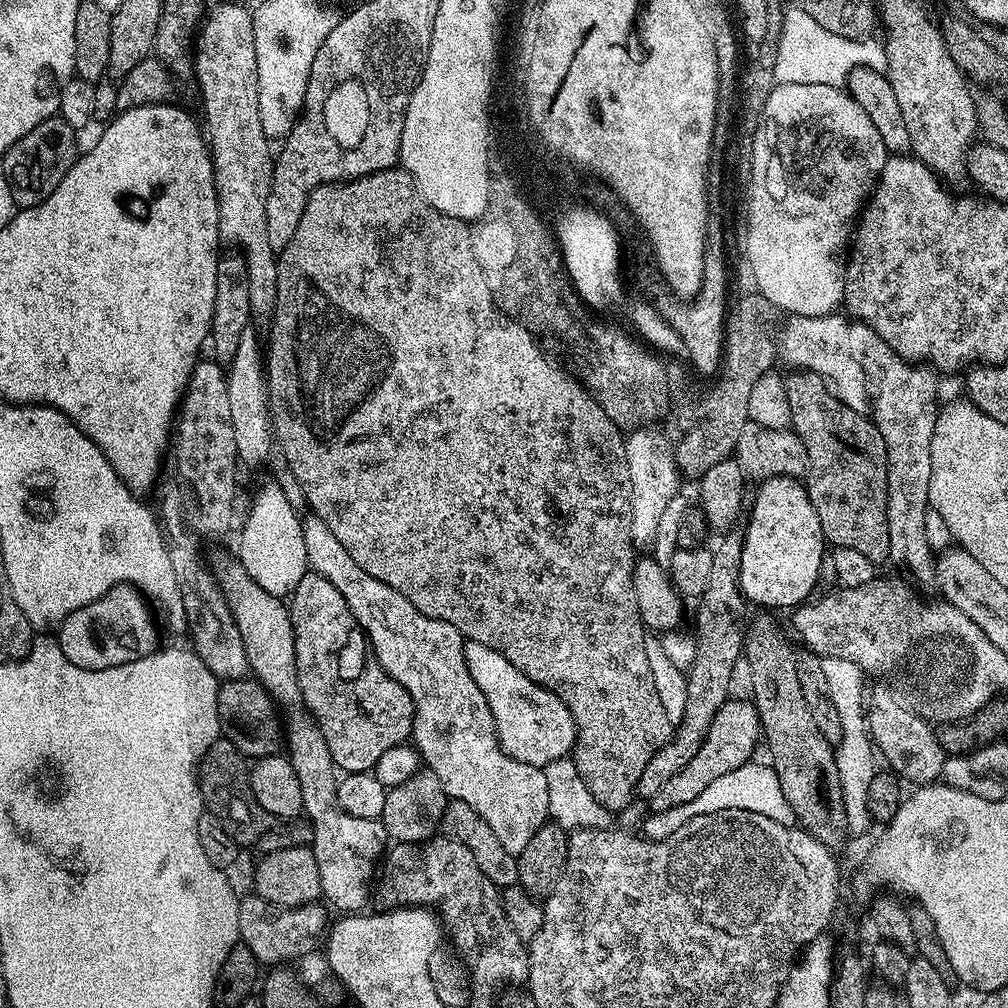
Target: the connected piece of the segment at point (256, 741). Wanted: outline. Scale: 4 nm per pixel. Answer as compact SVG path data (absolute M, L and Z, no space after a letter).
M254 678L225 680L220 684L218 718L223 739L230 741L245 758L274 756L281 751L281 713L278 711L278 705L272 699L271 694Z

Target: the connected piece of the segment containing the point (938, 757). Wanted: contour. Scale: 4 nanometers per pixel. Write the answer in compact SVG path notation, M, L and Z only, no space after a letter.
M887 683L877 684L880 685L873 692L871 689L866 696L866 723L868 735L871 736L879 755L888 759L887 767L901 781L909 780L912 786L939 781L944 775L946 754L936 741L936 728L913 712L911 707L906 706L905 701Z

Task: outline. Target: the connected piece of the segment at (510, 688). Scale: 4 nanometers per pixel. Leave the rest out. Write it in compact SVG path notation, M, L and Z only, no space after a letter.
M465 640L464 657L470 678L478 682L478 690L490 706L494 718L496 737L500 748L518 762L526 762L535 768L555 760L563 760L576 747L576 723L566 706L550 690L530 682L526 674L514 670L510 662L498 650L482 646L482 642Z

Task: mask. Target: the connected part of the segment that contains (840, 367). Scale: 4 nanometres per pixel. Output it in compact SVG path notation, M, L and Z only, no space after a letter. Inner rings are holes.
M840 314L827 316L789 315L783 321L782 331L778 336L778 352L791 367L796 370L813 372L824 379L833 394L850 410L867 413L870 408L870 389L868 379L862 370L862 362L854 358L850 347L849 321ZM844 319L844 320L843 320Z

